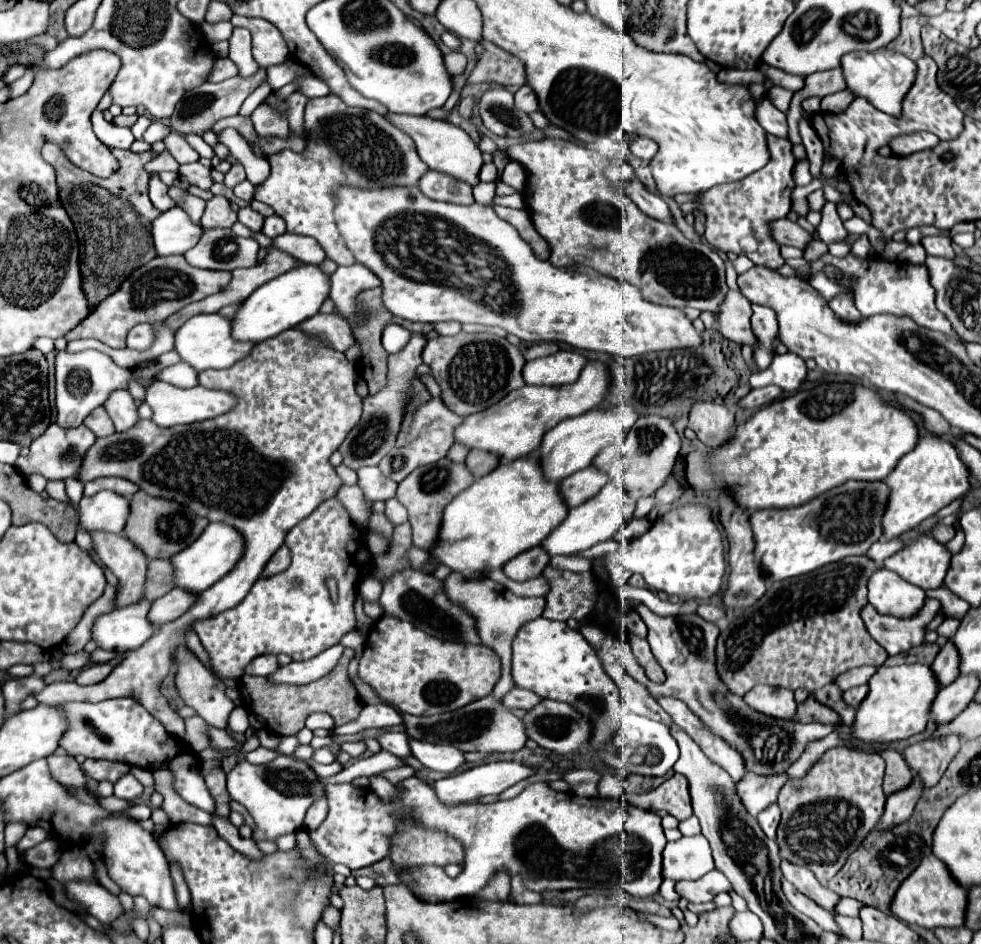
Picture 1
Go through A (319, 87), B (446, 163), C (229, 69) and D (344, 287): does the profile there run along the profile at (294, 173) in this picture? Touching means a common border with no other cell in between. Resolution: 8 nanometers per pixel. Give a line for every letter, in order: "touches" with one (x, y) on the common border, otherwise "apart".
A: touches (320, 96)
B: touches (408, 138)
C: apart
D: touches (346, 265)

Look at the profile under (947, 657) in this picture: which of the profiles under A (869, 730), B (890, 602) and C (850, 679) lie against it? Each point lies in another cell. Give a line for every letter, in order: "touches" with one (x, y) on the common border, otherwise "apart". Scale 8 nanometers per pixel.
A: touches (935, 675)
B: apart
C: apart

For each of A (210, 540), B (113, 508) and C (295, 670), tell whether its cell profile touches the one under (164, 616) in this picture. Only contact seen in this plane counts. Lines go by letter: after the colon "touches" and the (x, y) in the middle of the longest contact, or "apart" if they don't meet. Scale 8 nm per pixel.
A: touches (187, 589)
B: apart
C: apart

